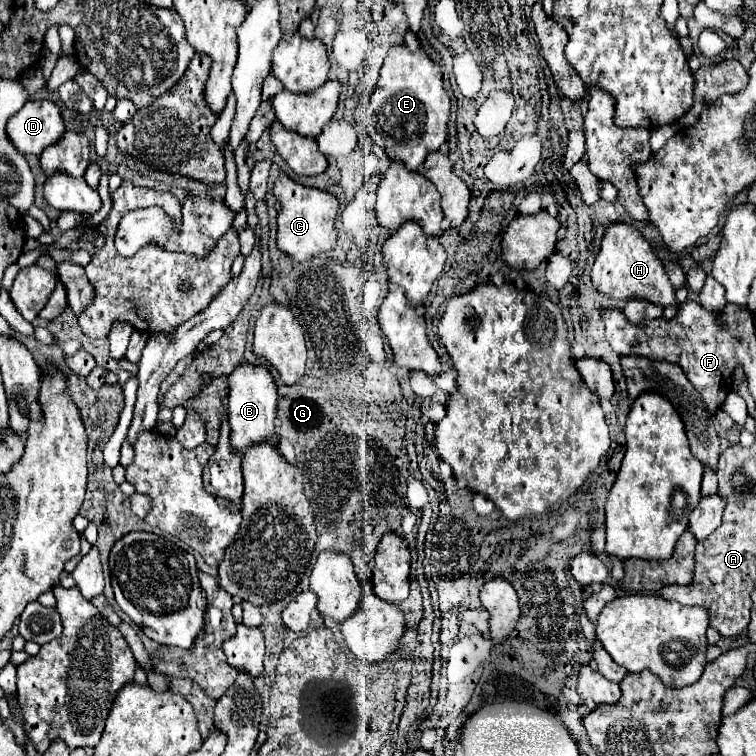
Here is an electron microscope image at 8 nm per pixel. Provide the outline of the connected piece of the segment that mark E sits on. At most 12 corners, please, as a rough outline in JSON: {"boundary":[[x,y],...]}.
{"boundary":[[394,46],[362,126],[414,172],[446,142],[450,98],[422,48]]}

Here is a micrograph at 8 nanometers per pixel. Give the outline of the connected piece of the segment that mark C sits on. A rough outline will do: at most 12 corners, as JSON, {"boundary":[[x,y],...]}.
{"boundary":[[274,182],[280,250],[302,262],[336,244],[338,200]]}

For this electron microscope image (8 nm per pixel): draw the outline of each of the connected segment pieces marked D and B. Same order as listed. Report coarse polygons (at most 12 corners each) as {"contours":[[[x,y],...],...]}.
{"contours":[[[26,102],[6,124],[14,148],[40,156],[64,134],[60,108]],[[266,368],[228,376],[232,452],[276,438],[276,384]]]}

